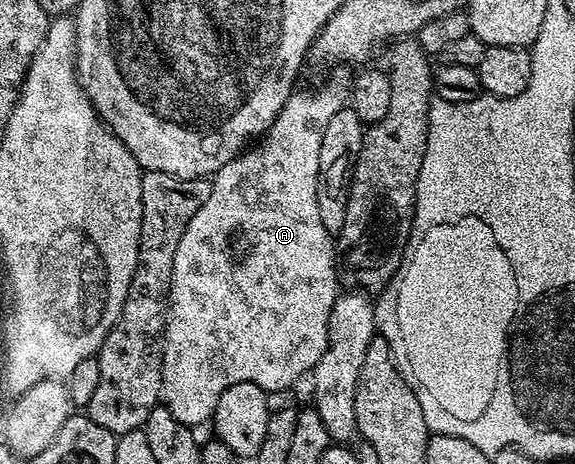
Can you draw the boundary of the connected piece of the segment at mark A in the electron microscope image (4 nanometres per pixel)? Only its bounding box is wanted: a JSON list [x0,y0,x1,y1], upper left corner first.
[161,81,348,428]

